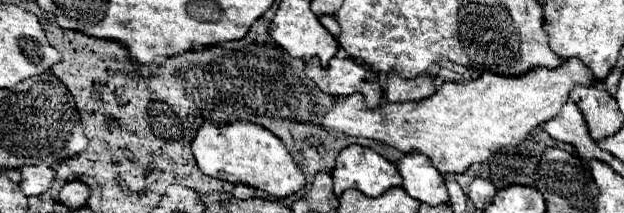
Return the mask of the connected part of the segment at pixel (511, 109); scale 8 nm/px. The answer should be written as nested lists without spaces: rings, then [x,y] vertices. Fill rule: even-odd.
[[[579,59],[563,61],[557,69],[533,69],[521,77],[503,77],[495,73],[483,73],[477,81],[459,81],[459,83],[443,83],[443,87],[423,101],[413,103],[381,103],[377,109],[367,109],[363,97],[359,93],[349,97],[339,97],[335,105],[325,113],[319,121],[321,127],[335,137],[365,137],[389,147],[395,147],[403,153],[423,153],[429,157],[433,167],[445,173],[465,173],[473,163],[483,163],[493,153],[499,151],[499,145],[519,145],[527,139],[529,131],[549,121],[559,113],[559,109],[569,99],[569,93],[575,85],[593,85],[595,77],[587,71],[587,67]]]

